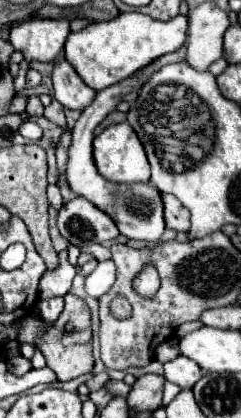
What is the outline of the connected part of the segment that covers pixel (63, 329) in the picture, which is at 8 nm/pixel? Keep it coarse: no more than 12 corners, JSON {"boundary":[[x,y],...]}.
{"boundary":[[66,293],[54,323],[24,317],[16,335],[58,381],[94,369],[90,309]]}

